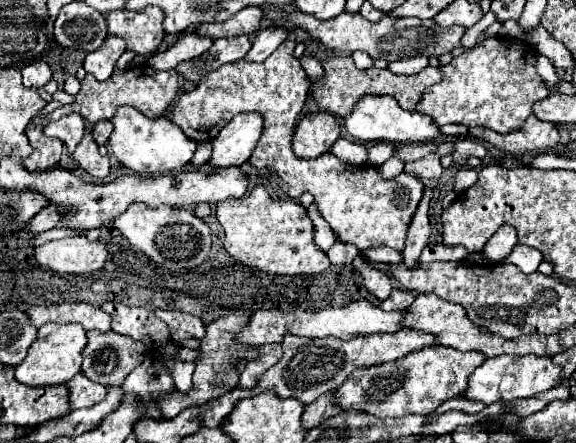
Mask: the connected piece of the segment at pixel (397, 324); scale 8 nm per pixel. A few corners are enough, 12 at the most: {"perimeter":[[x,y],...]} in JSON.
{"perimeter":[[367,299],[321,311],[259,309],[237,343],[281,343],[285,333],[339,337],[395,333],[407,311]]}

